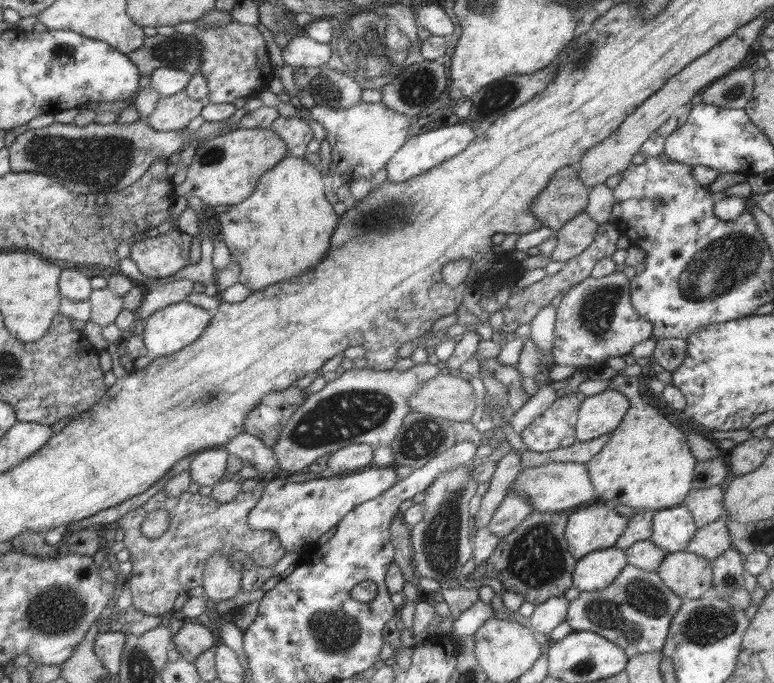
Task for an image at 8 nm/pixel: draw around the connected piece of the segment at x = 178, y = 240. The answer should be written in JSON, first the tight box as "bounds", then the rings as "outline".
{"bounds":[129,228,191,278],"outline":[[[177,228],[145,237],[131,245],[129,258],[137,265],[139,272],[149,278],[171,276],[190,263],[191,237]]]}

